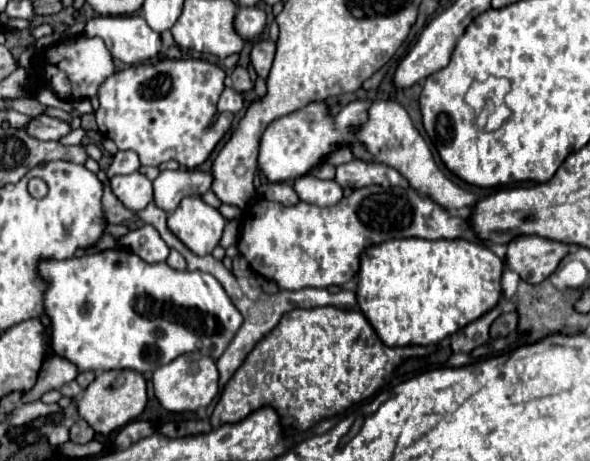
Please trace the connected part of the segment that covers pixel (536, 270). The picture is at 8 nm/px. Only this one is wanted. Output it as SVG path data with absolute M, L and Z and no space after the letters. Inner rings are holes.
M537 235L519 237L507 245L507 265L527 283L547 279L561 259L569 253L569 245L549 241Z

